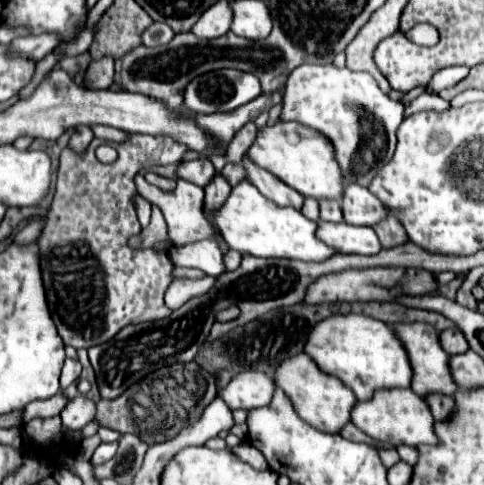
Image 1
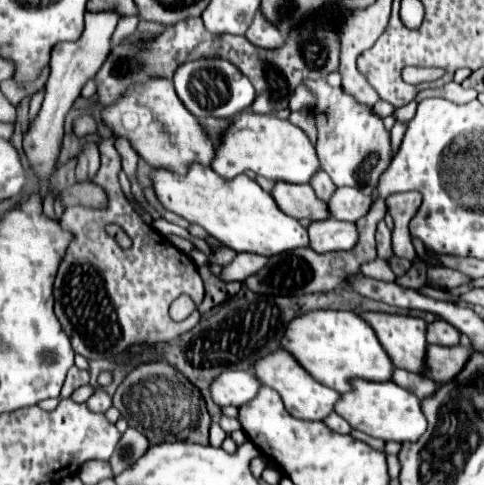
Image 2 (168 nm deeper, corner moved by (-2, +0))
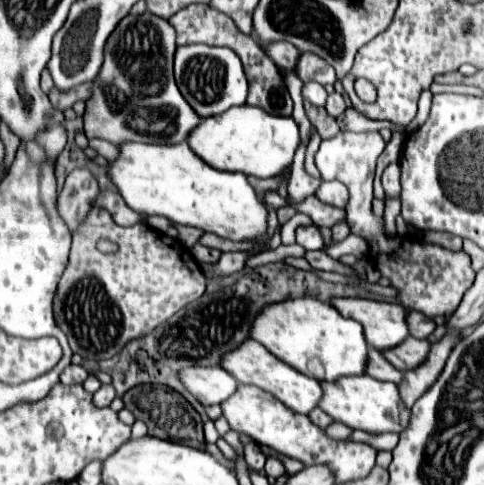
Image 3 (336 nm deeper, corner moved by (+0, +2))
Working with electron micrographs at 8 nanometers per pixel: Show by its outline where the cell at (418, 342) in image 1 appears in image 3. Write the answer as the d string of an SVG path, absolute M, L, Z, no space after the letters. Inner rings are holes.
M336 298L332 304L344 318L360 322L366 342L380 352L396 348L410 336L406 322L408 312L400 304L362 298Z

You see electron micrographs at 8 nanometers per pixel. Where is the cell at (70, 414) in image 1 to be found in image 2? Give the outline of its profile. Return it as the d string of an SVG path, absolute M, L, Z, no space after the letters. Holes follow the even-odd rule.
M96 388L96 394L92 394L86 404L92 412L106 412L112 406L112 398L102 388Z

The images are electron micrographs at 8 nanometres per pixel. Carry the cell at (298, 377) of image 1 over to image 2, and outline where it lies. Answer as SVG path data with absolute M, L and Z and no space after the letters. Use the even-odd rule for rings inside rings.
M286 350L272 352L270 356L264 356L262 360L258 360L258 364L254 366L254 374L264 386L274 388L282 396L286 410L300 420L324 420L334 410L334 404L340 398L336 390L330 390L328 386L316 382Z

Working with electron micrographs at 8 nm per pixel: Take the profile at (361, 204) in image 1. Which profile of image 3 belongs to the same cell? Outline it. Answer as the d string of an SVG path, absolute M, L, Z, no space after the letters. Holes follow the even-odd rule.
M336 180L322 182L320 188L316 190L316 196L322 202L326 202L330 206L336 206L336 208L346 208L346 204L348 204L348 190L342 182L336 182Z

